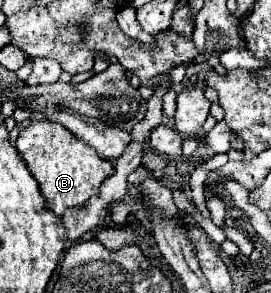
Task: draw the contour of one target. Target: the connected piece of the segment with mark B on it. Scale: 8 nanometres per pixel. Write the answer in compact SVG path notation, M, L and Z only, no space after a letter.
M36 121L24 127L16 141L16 149L32 177L38 181L40 193L46 199L46 209L54 211L58 217L62 217L70 207L84 207L90 197L98 195L104 179L114 171L112 161L102 159L94 147L86 145L64 125L54 121Z

